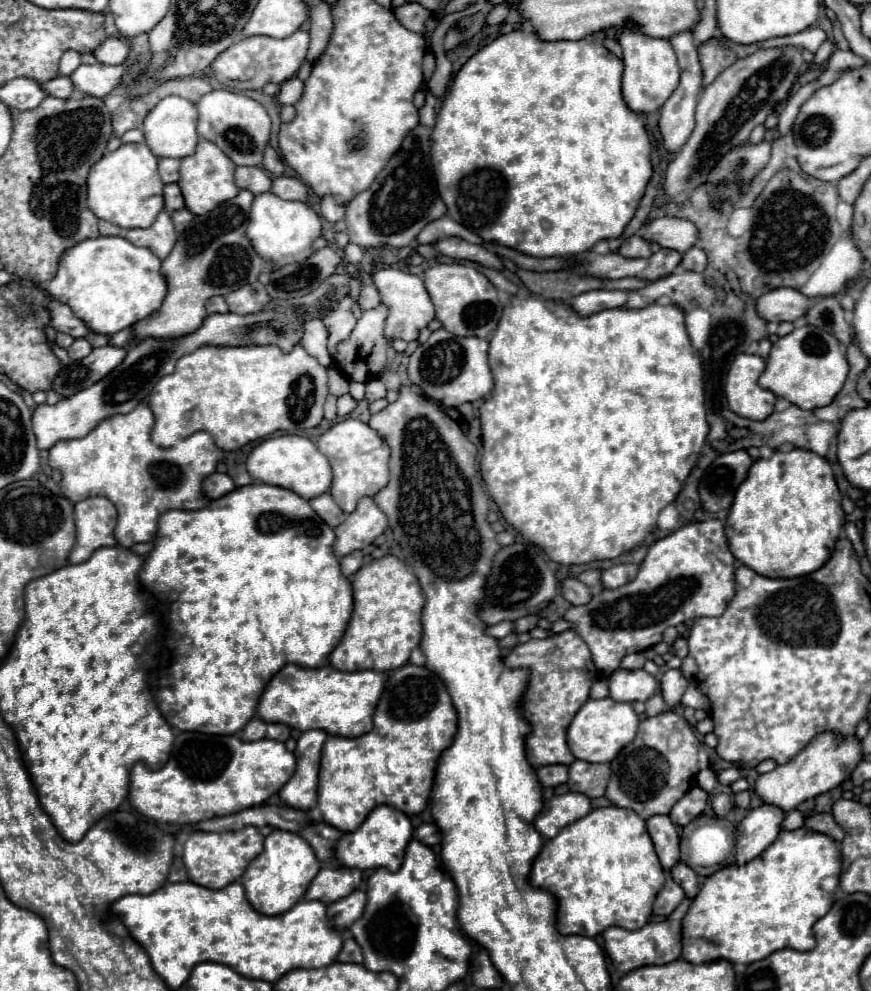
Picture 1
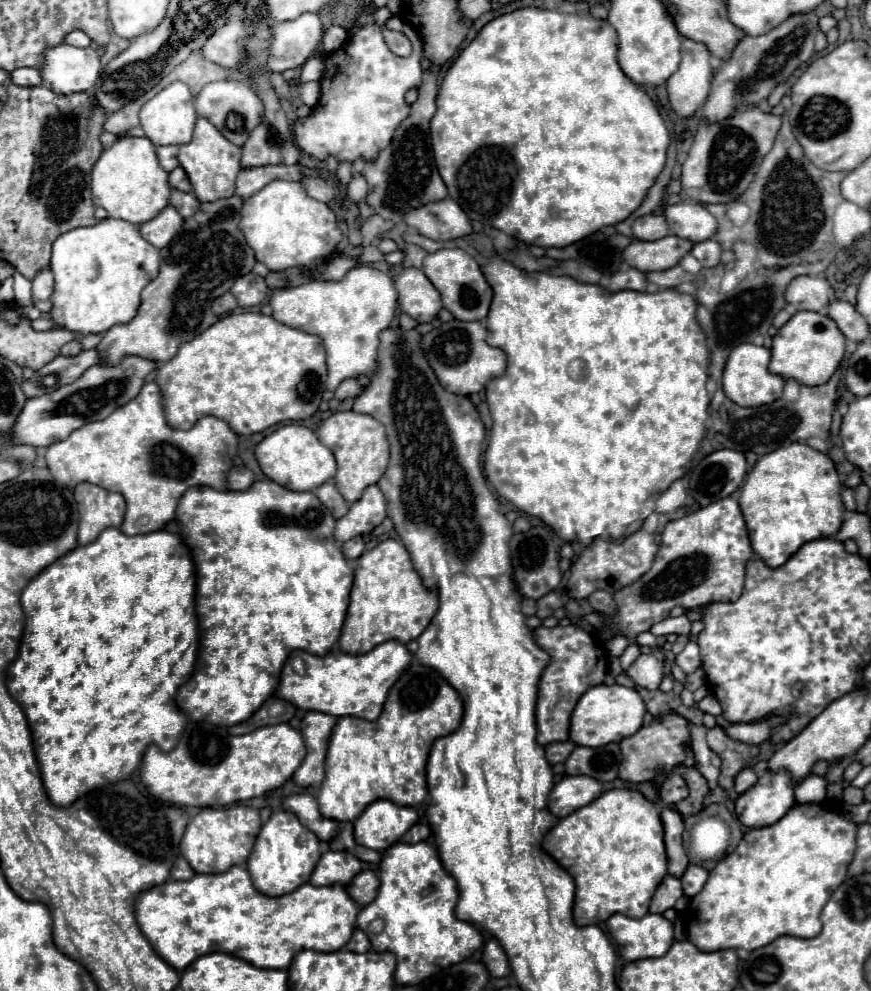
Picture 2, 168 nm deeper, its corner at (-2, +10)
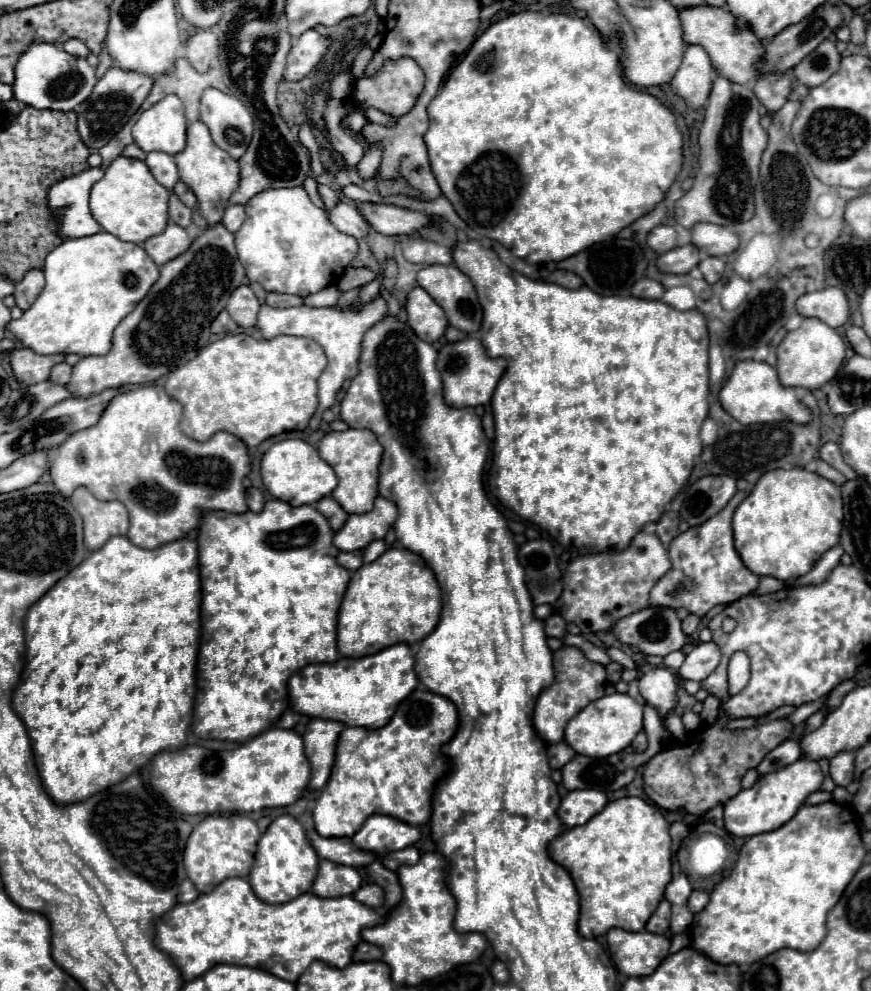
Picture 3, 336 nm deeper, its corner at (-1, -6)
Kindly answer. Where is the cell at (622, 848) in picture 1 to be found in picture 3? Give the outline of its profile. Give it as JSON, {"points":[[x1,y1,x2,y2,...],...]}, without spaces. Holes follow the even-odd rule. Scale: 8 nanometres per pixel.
{"points":[[620,798,614,802,608,802,606,808,588,820,588,824,574,826,558,834,550,846,550,856,562,864,570,876,574,878,574,884,580,894,580,922,578,932,584,938,594,938,600,934,606,934,610,928,622,928,622,930,644,930,646,920,652,916,652,912,658,908,660,900,664,898,664,888,672,878,672,846,670,846,670,834,668,834,668,822,662,816,660,808,642,800,642,798]]}

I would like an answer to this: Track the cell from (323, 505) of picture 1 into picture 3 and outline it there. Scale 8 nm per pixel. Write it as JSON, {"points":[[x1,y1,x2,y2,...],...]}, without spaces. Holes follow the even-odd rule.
{"points":[[326,496,320,502,316,502,316,508,326,516,326,520,330,522,334,532,338,532,338,528,342,528,342,524,348,518,348,514,342,510,342,506,332,496]]}

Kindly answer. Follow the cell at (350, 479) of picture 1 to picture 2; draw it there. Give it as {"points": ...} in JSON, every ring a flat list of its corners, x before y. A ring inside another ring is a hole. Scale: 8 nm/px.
{"points":[[353,410,335,412,319,426,317,436,335,454,335,460,337,460,335,486,339,488,341,496,347,502,359,500,361,492,367,486,377,484,379,478,385,474,387,464,389,464,389,442,387,442,383,424,375,420,373,416,357,414]]}

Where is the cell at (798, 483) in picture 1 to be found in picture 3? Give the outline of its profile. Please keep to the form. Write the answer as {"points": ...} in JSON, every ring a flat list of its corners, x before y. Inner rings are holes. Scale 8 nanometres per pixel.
{"points":[[804,468,766,472,732,518,734,548,744,566,756,576,774,576,782,582,810,572,816,560,838,544,842,530,840,488]]}

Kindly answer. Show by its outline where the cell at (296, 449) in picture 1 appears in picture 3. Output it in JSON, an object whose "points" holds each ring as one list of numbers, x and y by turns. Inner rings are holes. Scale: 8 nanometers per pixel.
{"points":[[282,440,276,442,264,456,260,464,260,474,266,490,288,504,302,506,302,504,314,504,322,496,330,496,332,490,338,484,338,478,330,464,326,464,314,446,310,446,304,440]]}

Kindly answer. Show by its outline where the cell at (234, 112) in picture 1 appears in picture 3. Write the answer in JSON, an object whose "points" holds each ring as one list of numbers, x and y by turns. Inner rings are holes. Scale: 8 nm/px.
{"points":[[208,88,202,96,200,120,208,126,214,144,226,150,234,160,246,152,252,140,254,120,250,110,236,96]]}

